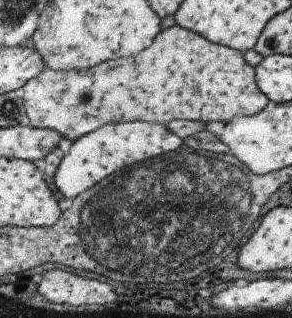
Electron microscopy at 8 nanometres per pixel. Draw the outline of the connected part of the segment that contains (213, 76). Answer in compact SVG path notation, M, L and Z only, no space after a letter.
M174 25L174 27L168 27L164 31L160 31L156 35L156 39L152 39L152 43L140 51L136 57L130 57L130 59L116 59L116 61L106 61L106 63L100 63L96 67L89 67L86 70L53 70L45 68L38 75L30 78L19 89L24 111L31 128L46 128L49 130L57 131L62 137L74 141L81 138L83 135L94 131L102 124L118 123L118 122L130 122L134 119L140 119L140 121L150 121L150 123L168 123L170 119L196 119L196 121L203 122L230 122L233 117L236 116L251 116L258 113L269 101L267 97L258 89L255 82L255 71L253 67L248 65L242 58L241 52L238 50L229 48L228 46L218 45L204 39L201 35L195 34L193 31L184 29L183 27Z

